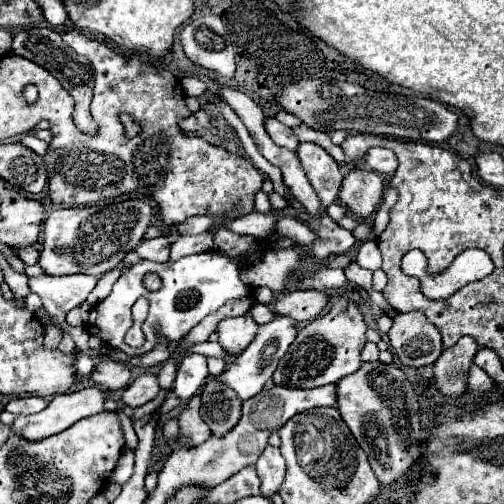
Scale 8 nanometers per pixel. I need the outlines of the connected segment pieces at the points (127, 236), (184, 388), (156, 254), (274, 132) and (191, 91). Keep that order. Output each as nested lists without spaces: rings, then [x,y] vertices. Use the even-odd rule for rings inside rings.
[[[148,197],[128,199],[106,207],[82,207],[82,209],[56,209],[44,223],[44,243],[38,265],[46,275],[72,275],[84,273],[100,277],[118,267],[126,253],[134,251],[142,241],[154,207]]]
[[[186,353],[178,363],[176,385],[174,385],[174,391],[178,393],[182,405],[186,405],[198,393],[206,377],[208,377],[207,358],[196,353]]]
[[[156,237],[150,241],[144,241],[138,245],[136,253],[142,259],[156,261],[156,263],[166,263],[170,257],[170,239],[168,237]]]
[[[266,117],[266,133],[270,135],[270,139],[272,139],[276,145],[286,147],[286,149],[290,149],[290,151],[296,151],[296,147],[298,147],[296,135],[292,133],[290,127],[286,127],[284,123],[276,121],[274,117]]]
[[[184,77],[180,83],[182,83],[186,95],[190,95],[190,97],[200,97],[208,91],[208,85],[198,77]]]

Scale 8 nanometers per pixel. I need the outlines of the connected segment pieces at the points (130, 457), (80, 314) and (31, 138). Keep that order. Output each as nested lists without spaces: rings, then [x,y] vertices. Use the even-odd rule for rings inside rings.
[[[124,449],[124,453],[122,453],[122,457],[120,457],[120,461],[118,461],[118,465],[116,465],[116,469],[112,471],[108,483],[124,485],[124,483],[130,479],[132,469],[134,469],[134,451]]]
[[[82,303],[82,305],[74,307],[74,309],[68,313],[66,321],[68,321],[68,325],[72,325],[72,327],[84,327],[88,313],[90,313],[90,305],[88,305],[88,303]]]
[[[22,135],[22,145],[26,145],[26,147],[30,147],[34,153],[38,153],[40,157],[42,155],[46,155],[46,149],[48,149],[48,143],[44,143],[44,141],[40,141],[36,135]]]

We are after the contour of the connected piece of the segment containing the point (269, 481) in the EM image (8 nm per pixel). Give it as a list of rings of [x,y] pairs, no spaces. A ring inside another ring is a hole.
[[[268,445],[264,449],[264,453],[260,455],[260,459],[256,461],[256,471],[260,477],[260,491],[262,497],[272,497],[280,491],[280,485],[284,481],[286,475],[286,461],[280,453],[280,449]]]

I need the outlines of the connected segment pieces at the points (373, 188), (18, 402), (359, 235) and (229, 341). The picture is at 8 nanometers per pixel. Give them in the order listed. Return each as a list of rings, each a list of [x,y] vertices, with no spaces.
[[[352,167],[342,181],[340,203],[360,219],[368,219],[384,197],[384,177],[370,169]]]
[[[24,397],[24,399],[14,399],[6,405],[6,411],[16,413],[16,415],[28,415],[28,413],[38,413],[46,407],[44,397]]]
[[[358,223],[352,233],[354,233],[354,237],[356,237],[358,241],[374,241],[374,239],[376,239],[374,233],[372,233],[372,227],[370,227],[368,223]]]
[[[250,315],[222,319],[216,327],[220,335],[218,343],[228,355],[240,355],[242,349],[246,349],[246,345],[250,345],[250,341],[254,339],[256,329],[258,329],[258,323]]]

